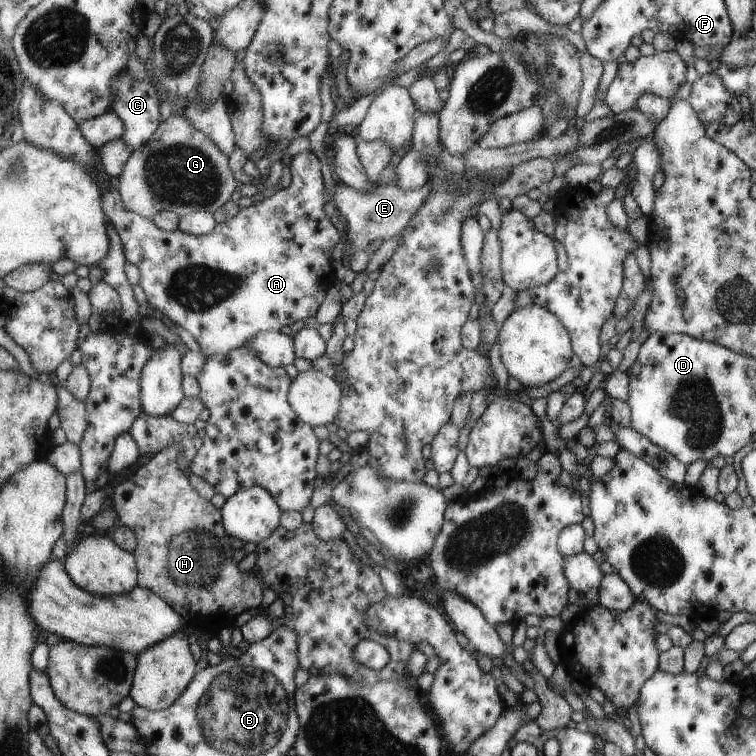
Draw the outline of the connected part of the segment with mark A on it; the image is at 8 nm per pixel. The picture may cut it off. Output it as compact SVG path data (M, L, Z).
M310 150L292 156L290 165L285 171L283 186L274 194L267 196L254 205L239 209L233 218L230 218L227 222L216 223L213 230L204 235L192 235L179 229L172 231L161 230L151 218L145 218L135 211L127 210L122 203L118 190L111 188L109 183L105 189L102 188L102 193L104 194L104 211L109 220L117 227L117 234L122 244L125 260L135 264L138 268L138 285L146 296L147 304L152 309L159 310L163 316L167 316L173 324L181 326L183 330L187 330L188 334L191 334L195 342L197 342L200 353L206 357L214 354L225 354L230 350L241 347L251 337L261 331L279 331L282 326L291 325L297 320L305 321L307 316L313 316L317 312L321 301L324 299L326 290L335 284L335 274L331 270L329 256L331 256L331 250L333 250L333 246L335 246L335 242L339 238L339 232L331 226L331 222L323 214L323 184L321 184L321 172L319 172L319 159Z

